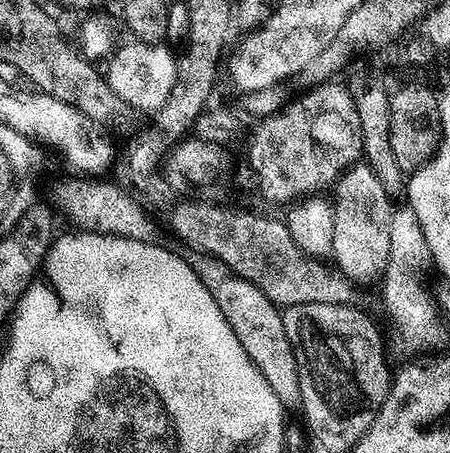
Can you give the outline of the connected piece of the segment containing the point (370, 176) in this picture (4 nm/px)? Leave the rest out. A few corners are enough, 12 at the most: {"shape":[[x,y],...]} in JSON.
{"shape":[[359,162],[333,191],[332,260],[358,284],[383,275],[381,179]]}

